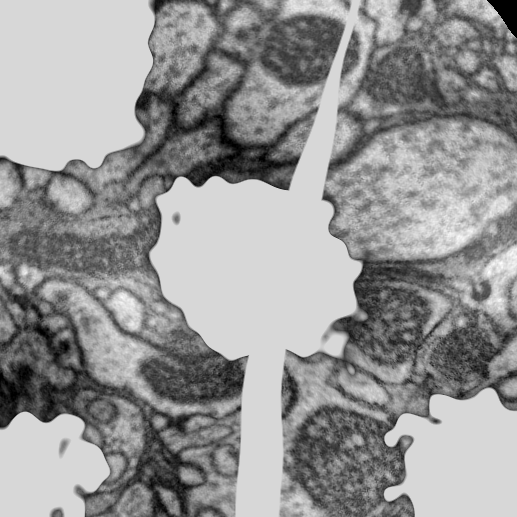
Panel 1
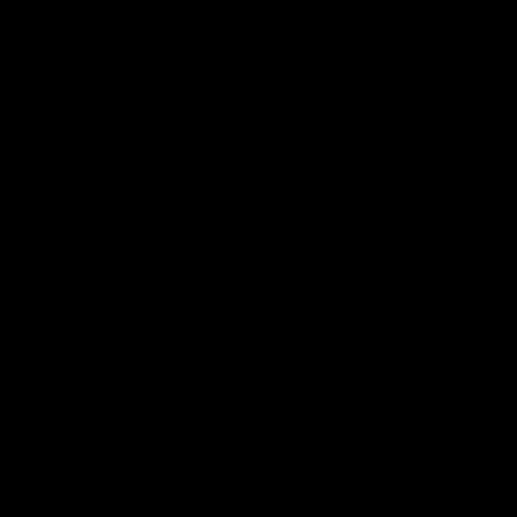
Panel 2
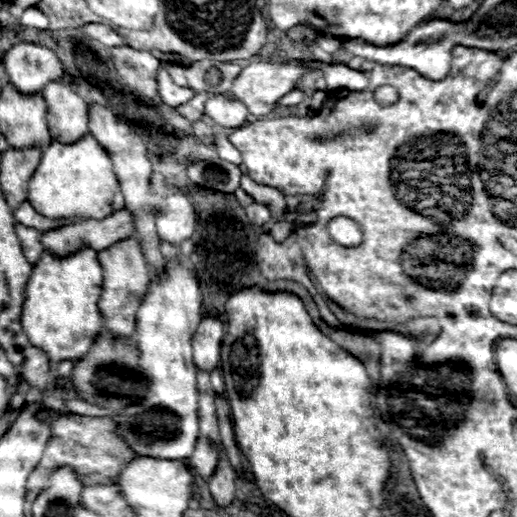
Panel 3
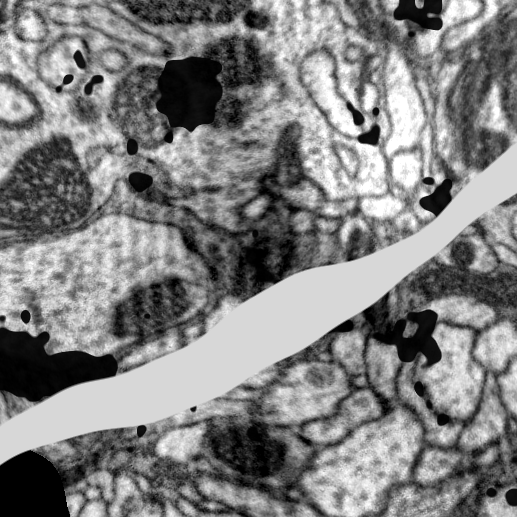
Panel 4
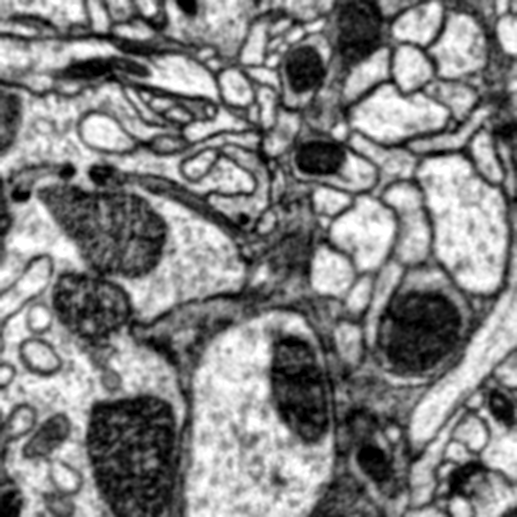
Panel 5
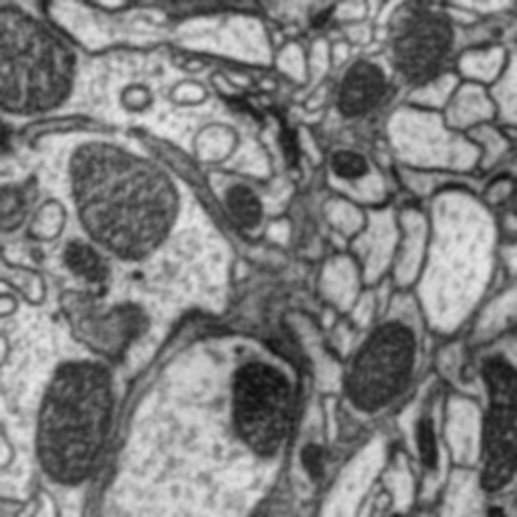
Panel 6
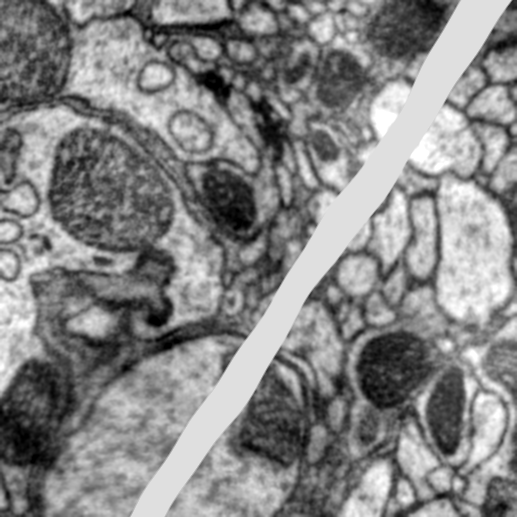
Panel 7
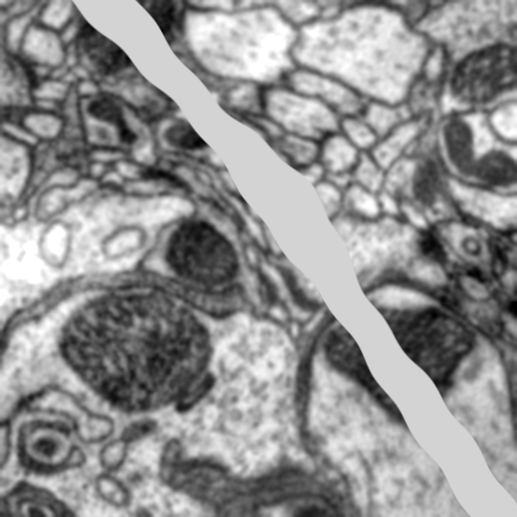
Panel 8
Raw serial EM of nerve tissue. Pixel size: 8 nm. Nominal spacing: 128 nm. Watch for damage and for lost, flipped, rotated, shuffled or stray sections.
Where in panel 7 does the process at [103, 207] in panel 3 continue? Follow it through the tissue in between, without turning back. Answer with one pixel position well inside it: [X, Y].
[436, 139]

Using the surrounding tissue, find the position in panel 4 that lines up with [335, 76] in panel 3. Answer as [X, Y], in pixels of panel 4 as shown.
[371, 63]

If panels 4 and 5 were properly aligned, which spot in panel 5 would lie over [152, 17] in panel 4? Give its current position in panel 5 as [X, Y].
[5, 276]

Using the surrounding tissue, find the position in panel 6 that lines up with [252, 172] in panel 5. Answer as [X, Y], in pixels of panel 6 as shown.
[276, 166]

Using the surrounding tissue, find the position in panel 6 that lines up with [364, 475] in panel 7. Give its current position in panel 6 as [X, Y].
[343, 476]

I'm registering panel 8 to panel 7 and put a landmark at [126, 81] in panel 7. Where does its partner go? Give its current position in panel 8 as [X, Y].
[38, 266]

